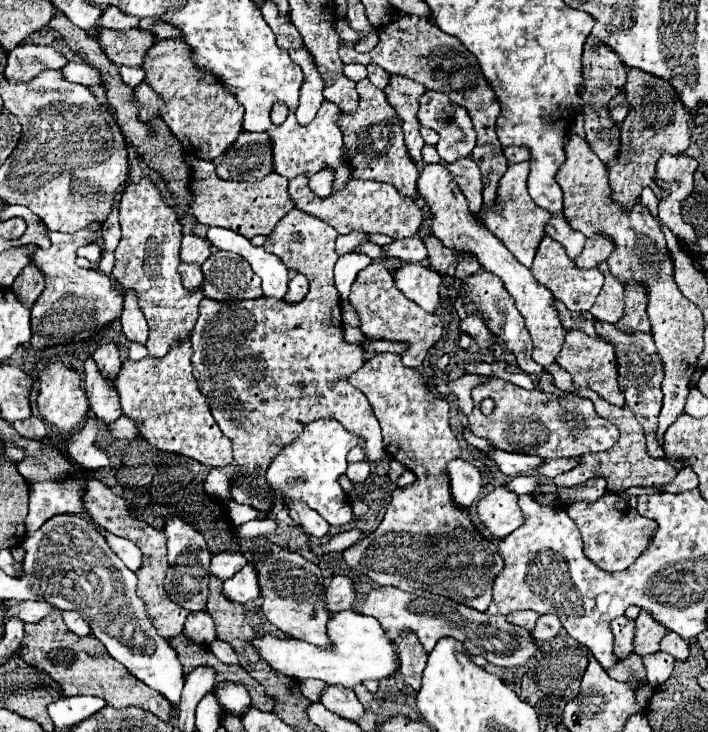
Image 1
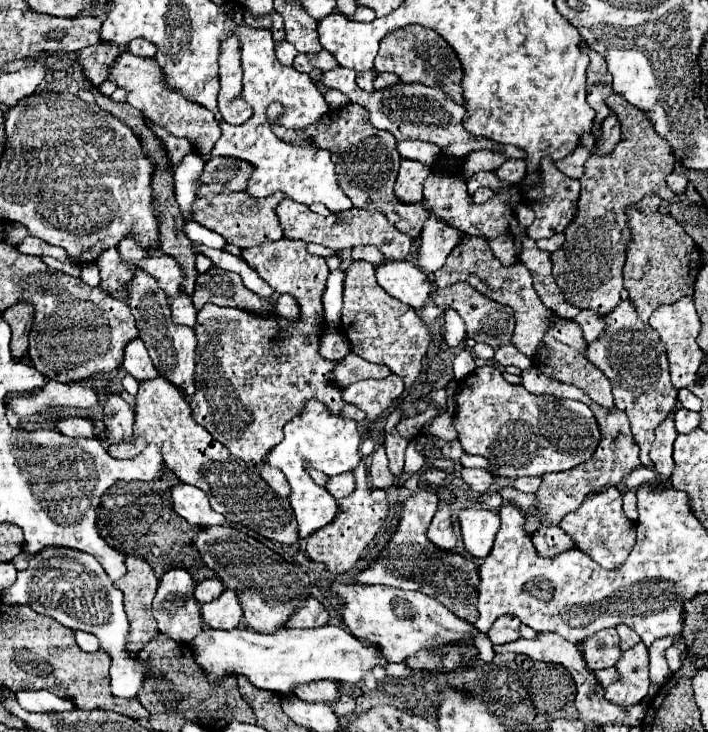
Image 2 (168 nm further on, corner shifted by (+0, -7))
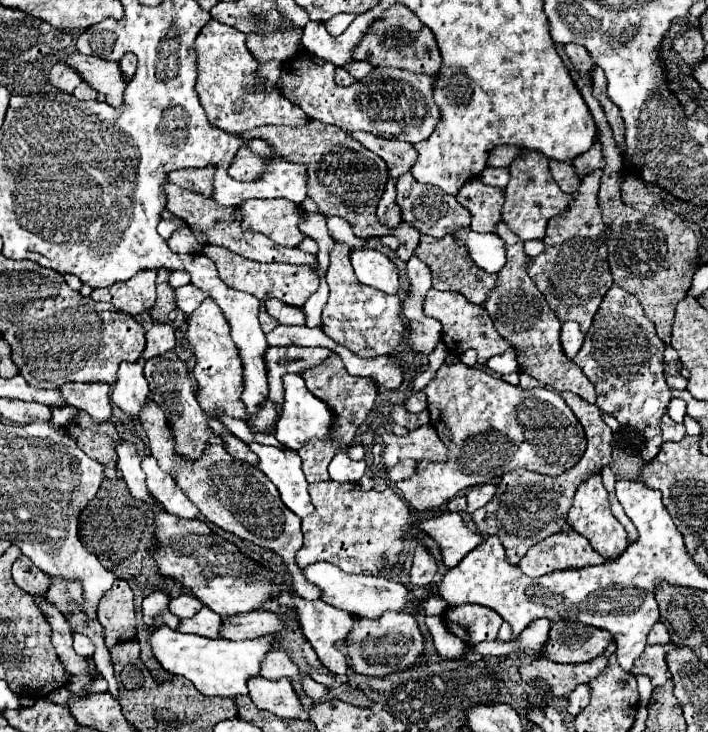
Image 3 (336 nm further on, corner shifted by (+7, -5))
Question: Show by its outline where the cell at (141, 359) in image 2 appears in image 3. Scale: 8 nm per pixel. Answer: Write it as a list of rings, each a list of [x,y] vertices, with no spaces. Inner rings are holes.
[[[123,361],[123,365],[119,365],[119,373],[117,373],[117,383],[113,385],[113,393],[111,393],[111,401],[123,409],[129,419],[135,419],[143,407],[143,403],[147,401],[149,395],[149,385],[147,379],[143,375],[143,365],[139,361]]]

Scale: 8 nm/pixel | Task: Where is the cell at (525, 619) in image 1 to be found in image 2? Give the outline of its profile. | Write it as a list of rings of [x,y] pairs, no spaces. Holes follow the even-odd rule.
[[[502,615],[494,621],[494,625],[488,631],[488,637],[494,645],[504,645],[504,643],[512,643],[514,639],[520,637],[518,633],[520,627],[520,619],[514,615]]]

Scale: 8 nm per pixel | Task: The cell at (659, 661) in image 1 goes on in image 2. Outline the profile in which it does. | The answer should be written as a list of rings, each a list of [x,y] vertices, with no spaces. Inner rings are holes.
[[[662,637],[656,639],[650,647],[650,681],[654,681],[656,685],[662,685],[666,679],[670,679],[670,671],[666,669],[666,659],[664,659],[664,651],[670,645],[674,645],[674,639]]]

